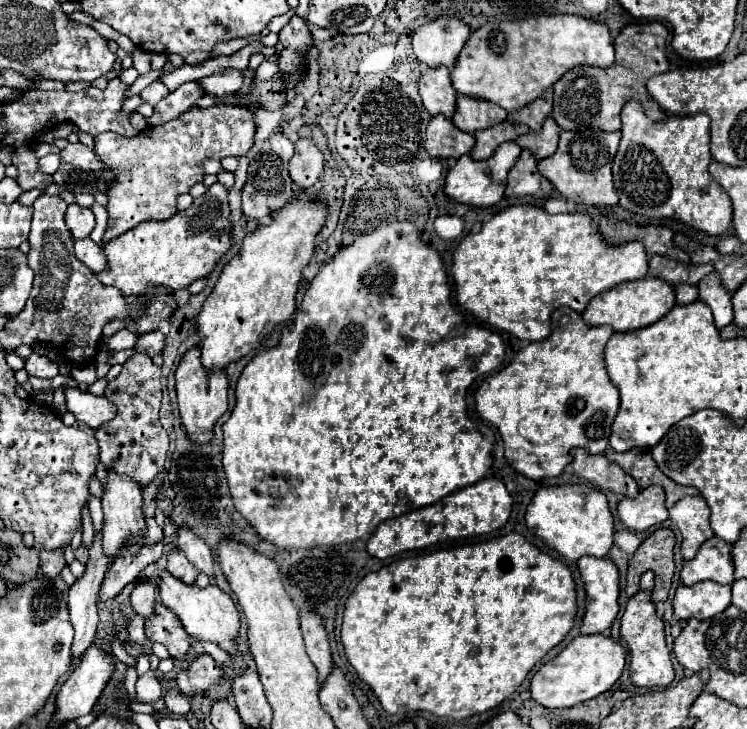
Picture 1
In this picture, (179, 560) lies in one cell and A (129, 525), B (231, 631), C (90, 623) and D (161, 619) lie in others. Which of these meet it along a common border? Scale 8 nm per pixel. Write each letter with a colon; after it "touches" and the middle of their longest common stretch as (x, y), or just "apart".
A: apart
B: touches (178, 579)
C: apart
D: apart

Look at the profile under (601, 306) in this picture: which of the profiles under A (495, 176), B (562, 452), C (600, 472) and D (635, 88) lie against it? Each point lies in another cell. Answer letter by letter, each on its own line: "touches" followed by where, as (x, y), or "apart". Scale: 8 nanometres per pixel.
A: apart
B: touches (596, 325)
C: apart
D: apart

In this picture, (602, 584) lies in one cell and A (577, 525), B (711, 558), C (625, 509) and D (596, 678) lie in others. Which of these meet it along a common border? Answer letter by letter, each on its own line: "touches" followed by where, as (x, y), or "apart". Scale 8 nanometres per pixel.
A: touches (590, 555)
B: apart
C: apart
D: touches (590, 633)

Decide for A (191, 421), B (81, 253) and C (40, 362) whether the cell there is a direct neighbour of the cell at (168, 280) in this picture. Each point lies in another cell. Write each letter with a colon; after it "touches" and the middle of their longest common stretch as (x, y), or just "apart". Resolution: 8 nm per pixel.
A: apart
B: touches (104, 258)
C: apart

